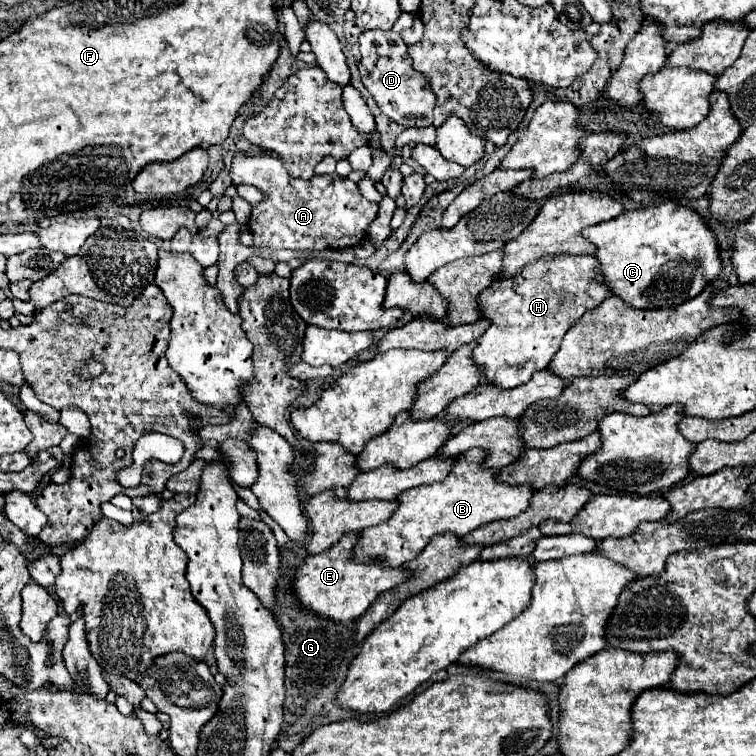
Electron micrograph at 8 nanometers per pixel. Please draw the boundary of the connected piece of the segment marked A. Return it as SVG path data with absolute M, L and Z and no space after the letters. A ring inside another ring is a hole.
M236 155L234 163L230 167L230 177L234 183L246 183L254 185L262 191L262 201L252 207L250 215L250 231L254 237L254 247L258 249L344 249L344 247L354 247L364 239L366 227L376 219L378 215L378 205L370 203L364 199L358 191L358 185L334 175L322 175L322 177L312 177L310 181L304 179L294 179L288 175L284 169L282 161L272 155Z

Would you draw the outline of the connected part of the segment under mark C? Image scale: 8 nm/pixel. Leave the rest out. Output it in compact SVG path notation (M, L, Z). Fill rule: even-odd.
M676 201L624 211L610 221L586 227L582 235L598 247L596 259L602 261L612 293L638 309L680 305L696 297L724 269L712 229L694 209Z

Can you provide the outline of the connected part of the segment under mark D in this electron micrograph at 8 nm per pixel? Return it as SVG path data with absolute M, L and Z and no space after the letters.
M364 31L360 35L360 63L358 63L360 75L362 75L362 83L364 87L370 91L370 95L374 97L374 101L378 103L378 107L382 109L382 113L386 117L390 117L392 121L396 121L402 127L430 127L434 121L434 103L436 97L430 89L430 83L426 81L426 75L416 73L410 65L410 55L406 51L406 43L402 41L402 37L394 31Z

